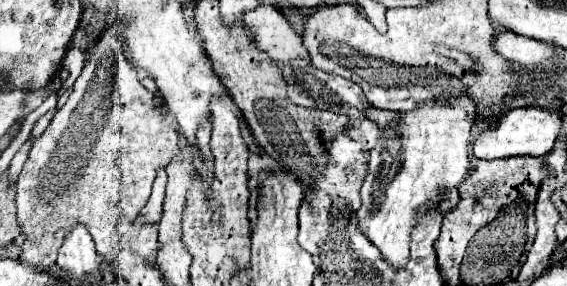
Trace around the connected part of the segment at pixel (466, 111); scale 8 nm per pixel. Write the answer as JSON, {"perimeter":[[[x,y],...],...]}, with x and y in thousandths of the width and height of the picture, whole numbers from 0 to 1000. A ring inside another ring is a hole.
{"perimeter":[[[815,325],[804,360],[783,367],[783,360],[755,360],[741,381],[705,395],[695,423],[688,423],[663,500],[663,514],[653,528],[649,563],[649,612],[642,619],[642,640],[635,654],[635,738],[628,738],[631,794],[649,829],[656,857],[667,864],[674,906],[691,934],[705,941],[720,913],[723,892],[723,815],[727,794],[734,794],[734,766],[748,752],[744,724],[751,710],[772,717],[780,710],[780,675],[797,654],[811,654],[815,626],[825,598],[825,472],[840,416],[840,374],[825,346],[822,325]]]}

